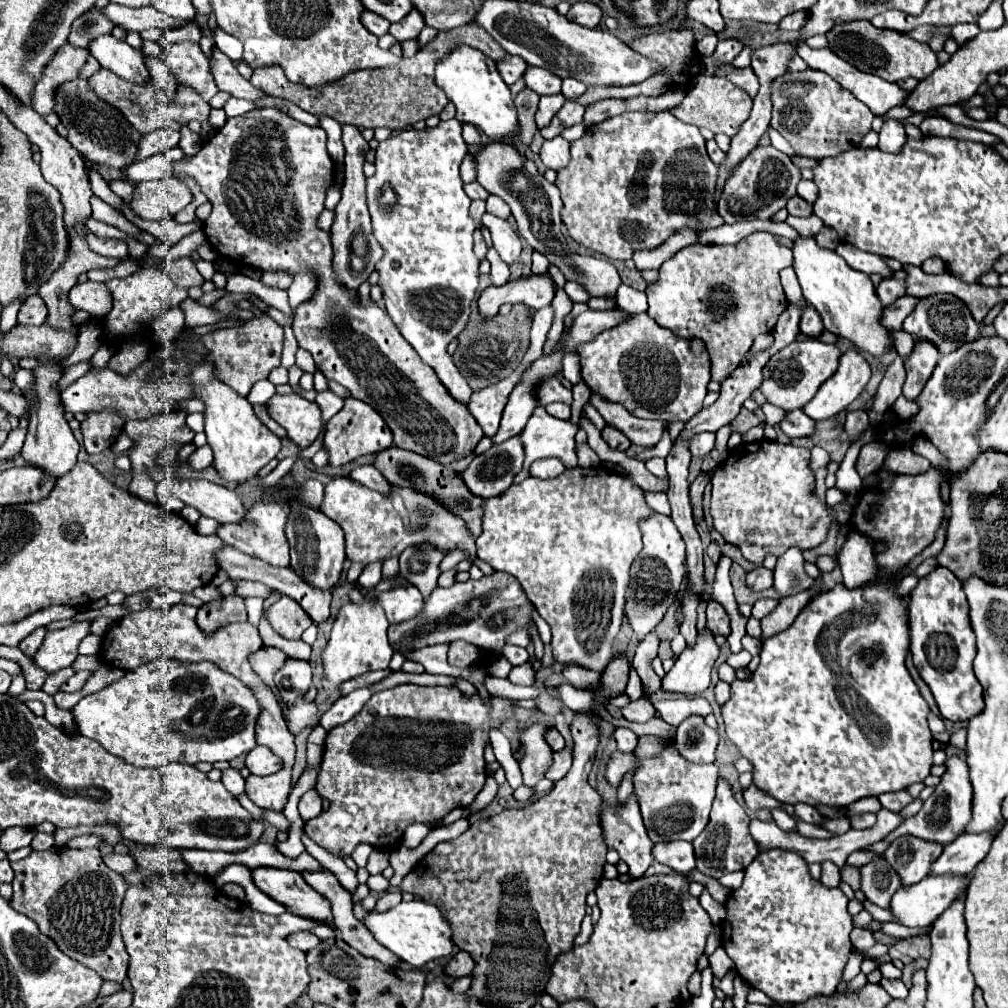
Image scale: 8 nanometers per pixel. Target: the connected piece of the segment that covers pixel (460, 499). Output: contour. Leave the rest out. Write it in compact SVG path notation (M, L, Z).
M389 447L387 451L381 451L377 455L375 467L383 473L383 477L393 483L395 487L409 487L413 491L421 491L425 495L431 495L437 503L441 503L447 511L451 511L453 515L461 517L467 523L467 529L471 535L479 537L481 535L481 517L483 517L483 499L479 499L477 495L471 495L471 491L467 489L467 485L463 483L463 479L459 477L459 473L453 473L449 467L427 459L423 455L417 455L413 451L407 449L399 449L399 447Z

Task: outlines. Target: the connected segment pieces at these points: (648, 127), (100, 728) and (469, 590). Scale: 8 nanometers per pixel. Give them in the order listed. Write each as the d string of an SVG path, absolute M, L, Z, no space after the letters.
M627 111L615 117L609 117L597 125L587 127L585 135L577 141L571 143L571 161L567 167L557 171L557 181L555 185L561 191L561 201L563 201L563 209L561 209L561 221L567 227L567 233L571 235L573 241L577 241L579 245L593 249L601 255L607 255L609 259L619 259L619 261L627 261L633 257L635 251L641 249L653 249L659 247L659 243L663 243L669 235L673 235L675 231L679 231L681 227L699 227L699 229L713 229L713 227L721 227L723 219L717 215L717 211L713 209L713 193L715 193L715 173L717 173L717 165L709 159L707 151L705 151L705 139L701 137L699 129L695 125L683 125L679 119L675 119L669 111L661 111L661 113L649 113L649 111Z
M155 659L143 667L125 671L123 679L109 687L83 697L71 715L79 727L79 733L97 741L105 751L121 757L125 763L135 767L159 767L167 763L195 765L199 761L231 761L257 747L255 741L255 719L259 715L259 703L235 679L233 675L213 667L213 663L183 665L167 659Z
M497 571L493 575L485 575L479 581L469 579L465 583L455 583L449 589L437 587L425 599L423 611L409 621L389 625L387 637L395 653L417 651L429 645L451 643L457 639L463 639L481 649L499 653L509 633L513 633L517 627L529 629L527 623L533 619L531 609L533 609L533 603L527 599L519 581L513 575Z

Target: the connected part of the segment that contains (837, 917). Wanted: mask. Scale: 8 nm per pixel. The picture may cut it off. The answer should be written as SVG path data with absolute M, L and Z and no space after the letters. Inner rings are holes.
M783 849L757 855L757 859L745 869L741 887L731 891L725 905L727 919L721 923L721 943L727 955L733 959L737 975L741 975L751 987L781 1003L803 1003L815 995L835 993L849 961L849 953L853 951L849 941L853 921L847 913L847 897L843 891L829 889L821 881L815 881L809 873L807 861L803 861L801 855Z

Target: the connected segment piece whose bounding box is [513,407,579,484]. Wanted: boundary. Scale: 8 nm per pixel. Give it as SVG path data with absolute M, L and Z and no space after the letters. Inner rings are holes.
M535 407L527 427L521 431L521 439L527 459L523 463L513 483L518 484L530 476L529 469L533 461L543 457L559 457L566 468L578 466L578 457L575 453L575 433L577 425L571 421L561 421L551 417L545 407Z

